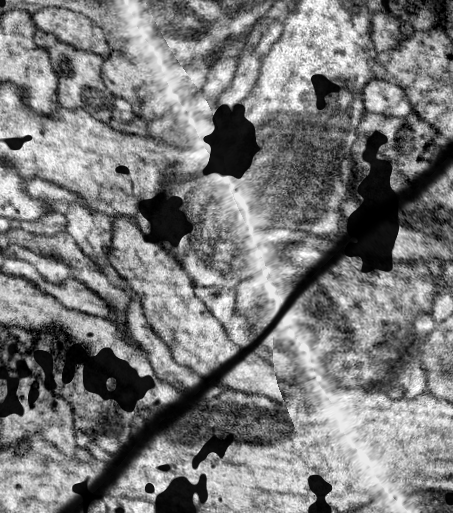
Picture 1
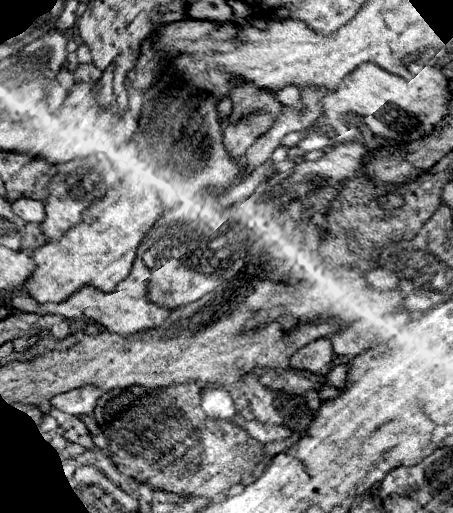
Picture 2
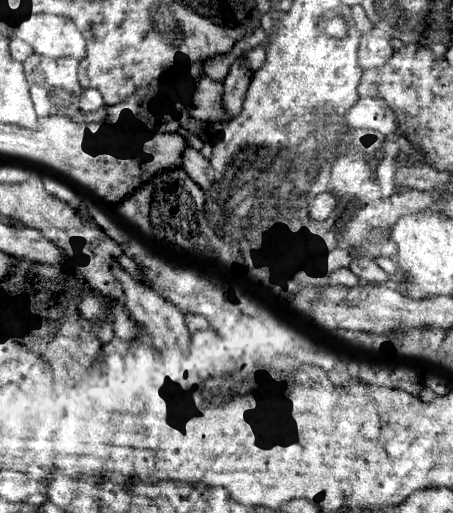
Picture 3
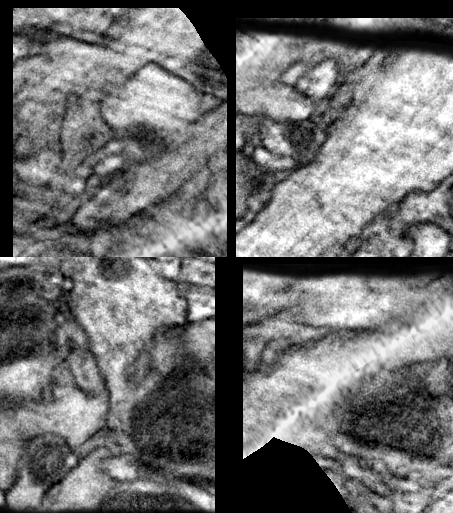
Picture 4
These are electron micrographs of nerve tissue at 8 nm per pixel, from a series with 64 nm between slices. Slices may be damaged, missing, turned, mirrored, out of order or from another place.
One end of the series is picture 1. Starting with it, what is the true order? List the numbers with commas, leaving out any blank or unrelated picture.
1, 3, 4, 2

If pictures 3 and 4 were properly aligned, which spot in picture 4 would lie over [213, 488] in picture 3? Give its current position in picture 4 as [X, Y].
[404, 196]

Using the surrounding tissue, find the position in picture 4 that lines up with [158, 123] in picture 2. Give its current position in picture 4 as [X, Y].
[150, 417]

